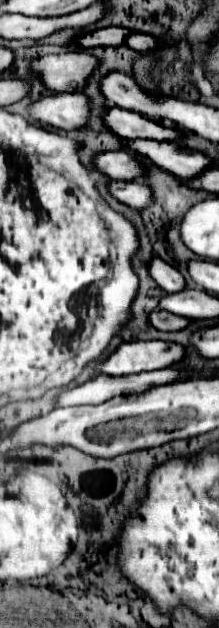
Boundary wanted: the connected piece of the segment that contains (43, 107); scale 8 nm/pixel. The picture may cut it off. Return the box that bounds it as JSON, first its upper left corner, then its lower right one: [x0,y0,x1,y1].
[29,92,89,130]

